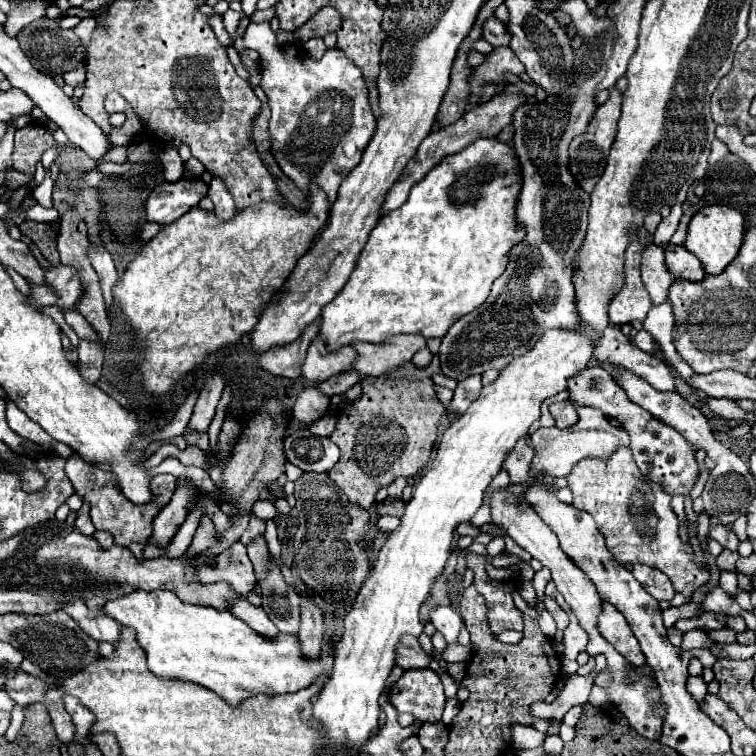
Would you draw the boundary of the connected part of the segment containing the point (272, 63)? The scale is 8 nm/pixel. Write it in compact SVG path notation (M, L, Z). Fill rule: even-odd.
M269 21L249 23L245 31L245 47L259 53L259 71L261 71L261 89L265 91L271 107L269 133L271 133L271 153L281 167L281 171L295 181L295 185L305 193L309 181L315 181L333 203L337 197L337 189L341 181L357 167L361 161L361 153L365 151L369 137L375 131L375 117L371 111L371 103L367 97L367 87L363 81L361 69L347 59L339 49L327 49L327 53L315 61L307 57L301 45L279 45L275 31Z

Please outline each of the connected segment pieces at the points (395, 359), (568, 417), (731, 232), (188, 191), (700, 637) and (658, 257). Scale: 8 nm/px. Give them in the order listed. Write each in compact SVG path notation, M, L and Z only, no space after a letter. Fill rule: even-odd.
M397 335L383 345L373 343L355 343L359 359L355 361L355 371L363 375L389 375L395 369L401 369L411 361L411 357L427 347L425 337L417 335Z
M561 401L561 403L551 403L549 413L555 417L557 427L569 427L579 421L577 407L571 401Z
M709 205L693 215L693 219L689 223L685 247L693 255L699 257L699 261L703 263L703 267L709 275L719 275L739 253L739 247L743 241L743 231L745 231L745 219L743 219L741 211L727 207L727 205Z
M179 179L177 183L161 183L151 191L145 203L147 221L155 221L161 225L173 223L191 207L195 207L205 193L207 185L203 181Z
M689 631L683 635L683 643L681 643L681 649L683 651L691 651L691 649L701 649L701 647L709 647L713 641L707 637L705 631Z
M651 243L641 261L641 277L645 283L645 289L649 291L649 297L653 303L663 303L667 299L669 285L673 283L673 275L665 269L665 253L663 247Z

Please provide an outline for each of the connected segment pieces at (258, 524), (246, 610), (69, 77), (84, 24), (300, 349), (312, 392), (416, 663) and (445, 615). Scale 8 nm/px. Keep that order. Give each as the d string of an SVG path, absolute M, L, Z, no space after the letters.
M251 513L248 529L240 538L241 543L247 546L257 535L264 535L266 529L265 521L257 518Z
M237 601L231 605L231 613L235 617L239 617L241 621L245 621L253 631L257 631L259 635L273 639L279 635L279 629L273 625L273 621L269 621L267 613L261 607L255 607L247 601Z
M79 64L79 66L73 71L67 72L62 75L66 84L72 86L73 88L77 87L84 83L86 78L86 71L84 64Z
M85 17L85 19L81 19L81 23L73 29L73 31L77 31L79 41L81 41L81 45L83 45L85 49L89 47L89 41L91 41L91 37L93 37L95 27L97 27L95 19L93 19L93 17Z
M317 321L315 325L309 325L309 329L305 329L305 333L293 341L293 345L285 345L281 349L269 349L265 353L261 353L261 357L257 359L259 365L275 375L281 377L289 377L289 379L303 379L301 375L301 365L305 361L307 349L311 345L311 341L317 337Z
M307 387L295 399L293 417L299 423L309 425L309 423L321 419L327 411L329 411L329 399L323 393L319 393L315 387Z
M403 637L397 647L397 665L403 669L425 669L431 663L431 655L425 653L417 637Z
M437 607L431 613L431 623L435 625L437 631L443 633L447 645L457 645L463 621L461 621L459 613L453 607Z

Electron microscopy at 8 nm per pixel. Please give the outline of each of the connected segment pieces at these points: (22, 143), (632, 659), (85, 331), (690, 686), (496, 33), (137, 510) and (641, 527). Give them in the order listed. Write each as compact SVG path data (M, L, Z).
M31 123L15 131L15 151L13 151L13 169L23 173L35 173L35 165L41 159L43 151L55 147L57 143L49 131L37 123Z
M603 601L601 617L597 617L597 629L629 663L633 665L645 663L645 655L641 653L639 641L625 623L625 617L621 617L621 613L617 613L617 609L609 605L609 601Z
M65 311L65 321L75 329L75 333L81 337L81 339L93 339L97 337L95 331L91 329L91 325L75 311Z
M689 676L686 682L686 689L699 702L707 693L707 683L701 676Z
M489 17L485 23L483 23L483 37L493 45L493 47L499 47L499 45L509 45L509 39L511 39L511 33L507 31L507 27L497 19L497 17Z
M73 453L67 459L65 473L75 487L75 493L79 493L91 505L91 521L93 521L95 529L109 531L115 539L115 545L121 545L121 547L129 547L131 543L143 545L147 541L147 537L151 533L153 517L170 501L176 488L176 478L173 475L157 474L151 479L151 491L153 491L155 499L147 505L135 505L121 495L113 477L107 471L101 471L93 465L85 463L77 453Z
M627 447L617 449L607 461L579 461L567 475L567 487L573 491L573 507L593 515L597 529L605 537L607 549L619 563L645 563L655 567L673 581L675 591L685 595L691 595L709 581L709 571L693 561L691 545L679 539L679 519L671 509L669 493L657 489L647 477L641 477Z

